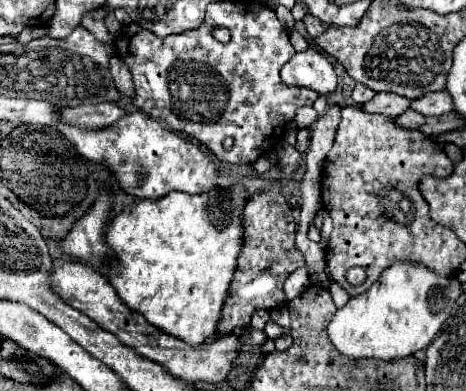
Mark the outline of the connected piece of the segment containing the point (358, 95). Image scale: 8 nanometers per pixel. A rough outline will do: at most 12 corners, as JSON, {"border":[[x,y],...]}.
{"border":[[357,84],[351,98],[357,106],[369,102],[375,92]]}

